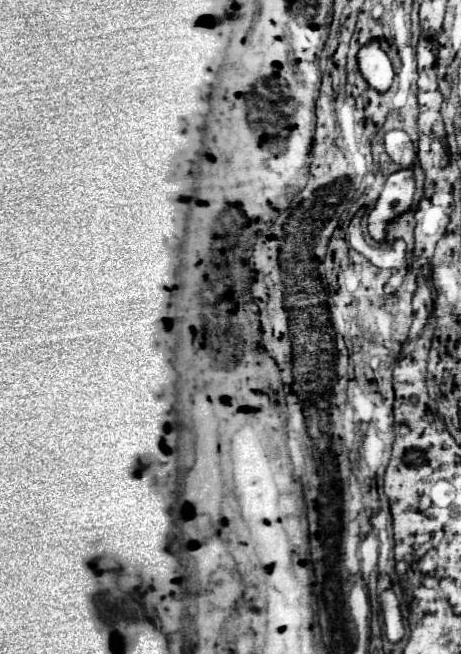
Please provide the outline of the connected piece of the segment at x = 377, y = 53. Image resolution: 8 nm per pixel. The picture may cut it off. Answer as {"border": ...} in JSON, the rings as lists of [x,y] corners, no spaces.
{"border":[[[377,40],[363,46],[359,50],[357,60],[359,60],[359,70],[371,88],[375,88],[379,92],[389,90],[389,86],[393,82],[393,68]]]}

